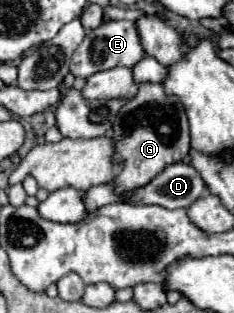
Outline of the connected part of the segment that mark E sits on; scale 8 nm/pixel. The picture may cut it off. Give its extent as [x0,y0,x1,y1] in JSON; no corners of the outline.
[71,20,147,78]

